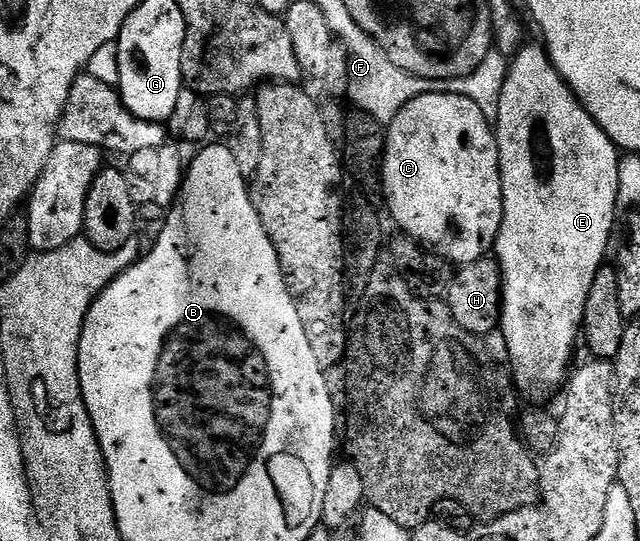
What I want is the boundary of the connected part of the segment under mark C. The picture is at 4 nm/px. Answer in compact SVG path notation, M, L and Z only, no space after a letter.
M424 94L400 109L394 120L385 129L384 135L386 146L382 153L382 185L388 187L391 195L391 207L394 207L394 214L398 220L401 220L403 230L409 239L417 240L423 246L429 246L437 255L450 261L454 266L471 264L480 258L491 255L495 251L504 218L504 194L502 193L502 175L498 157L498 137L492 123L488 118L484 118L484 114L480 112L476 103L472 102L471 98L460 94Z

